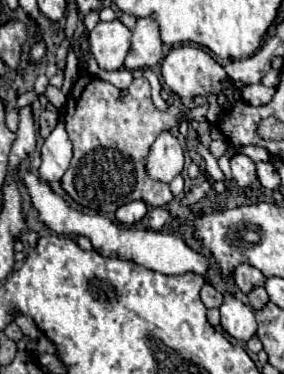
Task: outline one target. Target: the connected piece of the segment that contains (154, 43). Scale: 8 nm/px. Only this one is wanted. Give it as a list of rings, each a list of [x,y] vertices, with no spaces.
[[[137,19],[131,39],[131,53],[125,59],[125,69],[151,69],[163,59],[163,43],[155,19]]]

